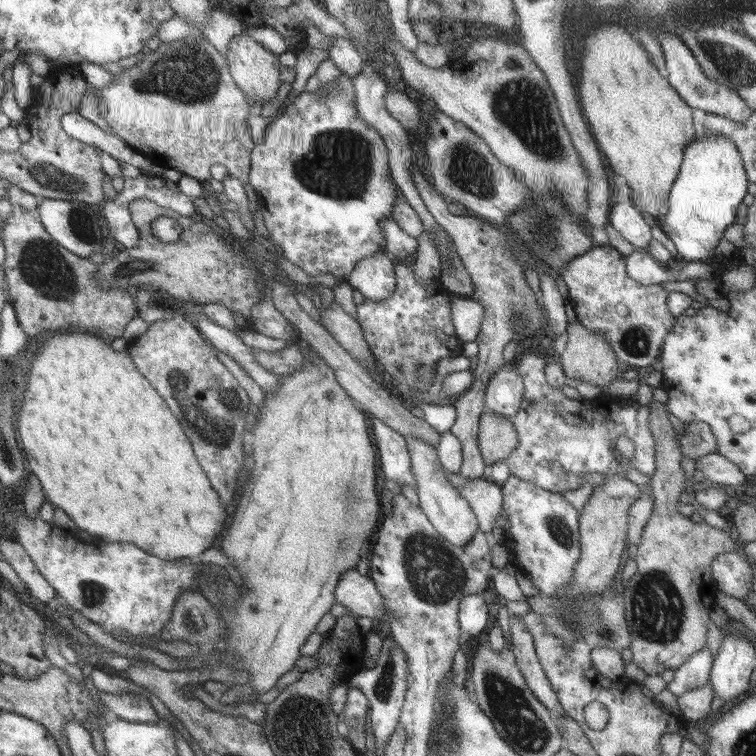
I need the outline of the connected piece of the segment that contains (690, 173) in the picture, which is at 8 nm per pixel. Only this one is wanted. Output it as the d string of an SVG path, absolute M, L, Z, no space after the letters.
M704 134L684 148L678 179L668 194L669 212L657 220L660 229L676 245L676 261L682 264L710 261L722 238L720 232L730 224L734 226L738 204L748 194L748 178L740 150L726 136Z

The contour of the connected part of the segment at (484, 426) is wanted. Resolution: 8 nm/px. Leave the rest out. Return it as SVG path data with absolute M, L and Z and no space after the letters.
M486 410L480 416L479 448L488 468L505 461L519 446L519 432L510 418Z

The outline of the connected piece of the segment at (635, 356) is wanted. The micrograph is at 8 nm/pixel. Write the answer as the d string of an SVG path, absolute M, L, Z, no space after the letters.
M595 246L578 259L558 270L562 280L568 285L568 303L572 305L577 320L584 328L592 333L602 333L606 341L612 345L617 360L623 367L632 368L648 367L656 360L660 353L660 346L665 342L668 332L676 322L676 317L668 309L669 292L662 288L661 284L644 286L629 277L626 270L625 257L614 248L608 246Z

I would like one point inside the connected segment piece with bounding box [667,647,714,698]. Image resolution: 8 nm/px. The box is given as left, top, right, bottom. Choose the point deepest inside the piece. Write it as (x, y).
(694, 673)

